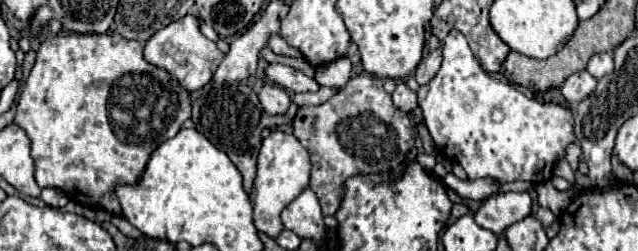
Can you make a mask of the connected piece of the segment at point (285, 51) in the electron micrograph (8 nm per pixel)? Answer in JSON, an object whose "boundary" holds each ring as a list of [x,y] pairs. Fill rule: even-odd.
{"boundary":[[[273,36],[273,38],[269,38],[269,46],[273,48],[273,52],[279,52],[279,54],[283,54],[283,56],[291,56],[291,58],[303,58],[301,56],[301,52],[297,50],[297,48],[293,48],[293,46],[289,46],[281,36]]]}

